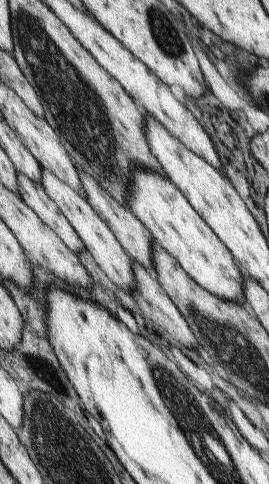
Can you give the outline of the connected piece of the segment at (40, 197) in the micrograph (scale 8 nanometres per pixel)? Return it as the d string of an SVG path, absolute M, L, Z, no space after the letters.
M18 173L18 190L20 198L27 203L29 207L47 225L59 233L59 237L63 239L71 250L85 250L82 239L76 234L76 230L72 228L70 222L62 211L56 206L56 203L46 194L44 187L40 183L32 182L25 174Z

